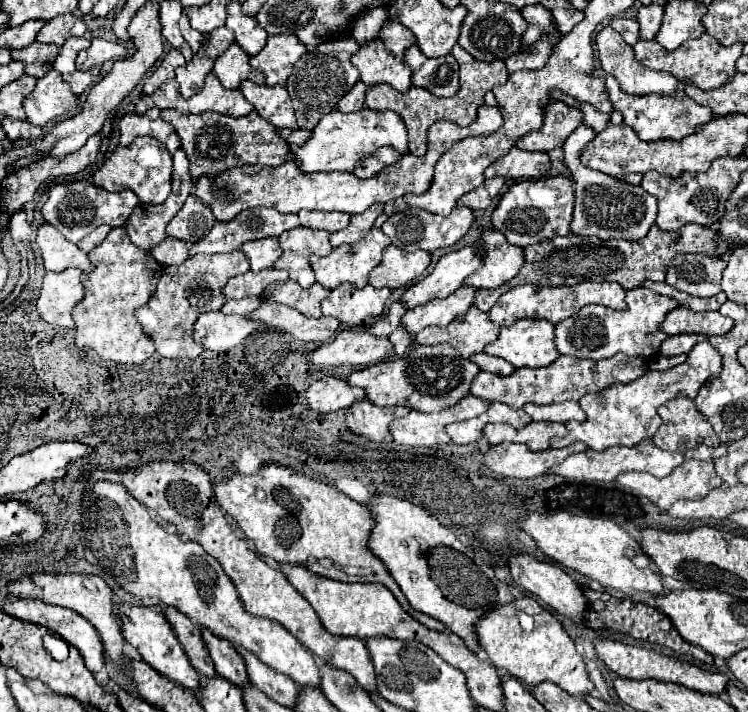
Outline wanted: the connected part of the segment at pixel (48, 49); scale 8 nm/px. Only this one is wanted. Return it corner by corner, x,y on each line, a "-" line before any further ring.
34,41
32,45
24,47
24,49
14,49
12,51
12,59
18,59
26,65
26,73
34,75
34,77
44,77
50,69
52,63
58,55
58,47
56,45
48,45
48,43
38,43

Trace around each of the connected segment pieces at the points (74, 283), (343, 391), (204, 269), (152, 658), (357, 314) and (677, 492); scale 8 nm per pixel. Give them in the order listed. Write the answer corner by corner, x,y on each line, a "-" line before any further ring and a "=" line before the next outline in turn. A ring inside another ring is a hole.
66,269
60,273
46,273
46,279
42,279
42,289
38,297
38,313
52,313
52,315
62,315
64,319
58,321
56,325
62,329
74,329
72,309
82,297
82,283
80,283
80,269
=
326,377
324,381
316,381
308,387
306,399
312,411
332,413
338,409
348,409
354,401
364,399
364,391
350,387
344,379
=
242,251
226,255
196,255
188,257
178,267
166,267
148,305
136,309
134,313
142,325
142,331
152,337
156,353
170,359
196,359
204,347
192,341
194,321
204,311
220,309
226,303
226,297
222,297
226,281
234,275
246,273
248,269
250,265
=
118,605
118,615
122,619
122,631
124,631
124,637
126,641
142,655
142,659
154,667
160,675
168,677
170,681
178,683
180,687
184,689
190,689
190,691
198,691
198,685
200,683
200,677
196,673
196,669
190,665
180,641
176,639
176,633
174,629
170,627
170,623
166,621
162,609
158,605
154,607
126,607
126,605
=
338,285
330,291
330,297
322,301
322,315
336,317
346,325
360,325
368,319
382,315
384,303
390,297
390,289
376,289
366,285
362,289
354,285
=
690,459
690,461
684,461
682,465
678,465
678,469
674,469
668,477
664,479
658,479
650,473
624,473
624,475
618,475
616,477
616,483
620,485
626,485
630,489
636,489
640,493
644,493
644,497
654,503
658,509
668,509
674,501
678,499
702,499
706,497
712,489
720,487
722,485
722,479
716,475
714,471
714,463
712,461
696,461
696,459

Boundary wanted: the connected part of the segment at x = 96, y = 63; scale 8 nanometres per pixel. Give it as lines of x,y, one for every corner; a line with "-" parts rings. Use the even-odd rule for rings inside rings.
92,39
92,45
82,51
76,59
76,69
78,71
88,71
92,67
100,67
106,61
116,61
120,57
126,57
128,49
120,43
112,43
106,39

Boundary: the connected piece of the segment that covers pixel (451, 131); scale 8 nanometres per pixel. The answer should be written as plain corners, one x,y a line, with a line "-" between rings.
482,105
478,109
478,117
468,127
458,127
450,121
436,121
428,129
428,151
424,157
414,157
412,153
402,155
400,161
394,165
382,169
370,179
358,179
352,173
302,173
294,161
286,161
278,167
264,167
264,165
242,165
228,171
222,171
214,177
198,177
194,195
212,209
214,217
218,221
230,221
230,217
236,217
238,213
254,207
274,207
282,213
298,213
300,209
308,211
344,211
350,215
362,213
374,203
386,203
394,201
406,193
422,195
434,175
434,165
440,159
440,155
450,149
456,141
470,137
470,135
482,135
492,133
500,129
502,115
498,107

